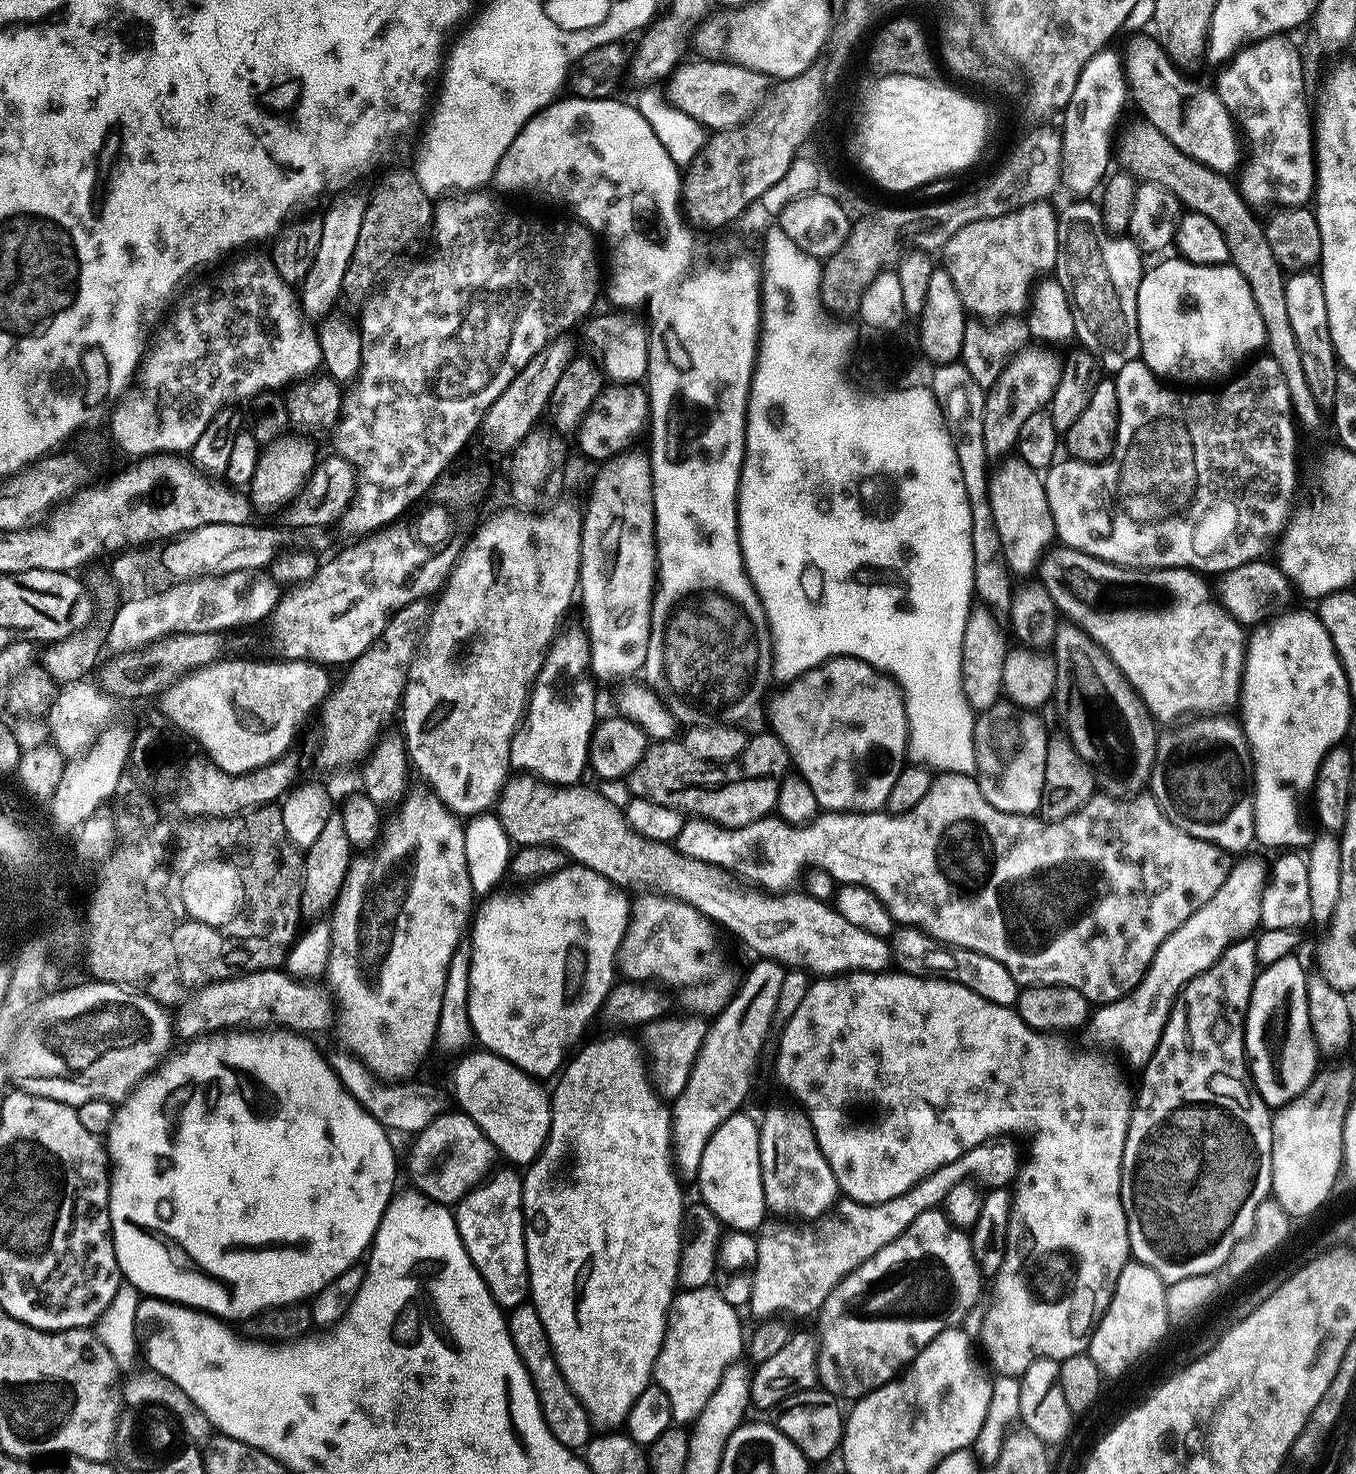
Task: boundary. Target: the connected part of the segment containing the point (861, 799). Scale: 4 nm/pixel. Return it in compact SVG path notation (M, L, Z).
M836 656L832 660L827 660L826 663L820 664L816 668L811 668L809 672L804 672L798 678L787 681L783 686L780 686L780 689L776 693L773 691L771 693L770 699L767 701L768 704L768 720L772 723L770 726L771 731L776 734L776 736L785 744L786 750L791 756L791 763L794 765L795 771L802 777L806 778L806 782L810 782L810 790L814 790L814 798L818 798L821 809L831 810L834 812L874 812L880 809L883 809L888 803L888 795L890 790L894 790L894 782L898 782L900 777L900 771L906 766L906 757L908 756L908 710L904 703L904 694L900 690L900 685L895 683L891 676L883 673L878 668L872 667L871 663L866 660L855 660L853 656Z

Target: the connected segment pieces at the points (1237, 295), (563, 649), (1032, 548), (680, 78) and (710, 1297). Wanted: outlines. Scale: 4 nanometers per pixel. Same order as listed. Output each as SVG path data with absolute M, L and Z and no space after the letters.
M1183 258L1175 259L1164 261L1138 283L1135 312L1138 316L1140 354L1144 365L1156 376L1169 381L1227 377L1237 371L1236 363L1243 356L1251 357L1265 347L1262 317L1250 286L1231 263L1191 264Z
M583 627L561 631L548 647L523 721L510 741L508 763L517 773L538 776L550 784L581 783L580 775L588 763L588 743L598 723L596 685L587 631Z
M1009 455L995 465L988 482L988 497L994 526L998 526L998 534L1002 538L1004 561L1013 573L1035 573L1041 556L1048 551L1056 534L1050 502L1046 502L1044 476L1019 455Z
M703 58L695 59L690 61L689 64L687 62L681 63L668 77L666 81L666 87L668 87L667 103L682 114L688 114L690 118L694 118L699 124L704 125L705 129L736 128L744 123L748 117L755 114L760 103L764 101L764 97L769 95L769 77L762 75L761 72L754 72L749 68L742 68L737 64L727 62L705 60Z
M716 1286L689 1288L673 1299L664 1344L656 1359L654 1384L669 1396L672 1419L677 1425L688 1426L699 1418L706 1402L710 1402L710 1394L718 1390L726 1369L741 1359L746 1332L744 1336L740 1315L737 1308L722 1298Z

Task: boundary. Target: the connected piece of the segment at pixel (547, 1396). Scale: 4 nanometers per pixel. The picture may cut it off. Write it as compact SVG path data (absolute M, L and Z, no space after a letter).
M521 1306L511 1309L507 1321L508 1333L514 1342L520 1361L526 1366L528 1376L532 1380L550 1434L554 1434L554 1438L558 1438L558 1442L562 1442L562 1446L573 1450L584 1450L594 1436L594 1425L589 1420L582 1402L578 1402L574 1390L570 1390L566 1378L558 1366L556 1355L552 1353L548 1335L542 1326L542 1318L538 1318L535 1308Z

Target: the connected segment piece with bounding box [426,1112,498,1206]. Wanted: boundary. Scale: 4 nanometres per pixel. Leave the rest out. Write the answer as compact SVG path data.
M463 1112L443 1113L437 1116L432 1124L447 1134L448 1143L445 1156L441 1159L443 1162L435 1172L434 1180L426 1192L441 1204L452 1206L460 1203L468 1193L475 1191L481 1185L484 1178L482 1172L491 1170L495 1160L498 1160L498 1153L477 1123Z

